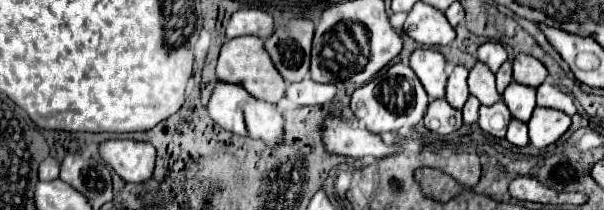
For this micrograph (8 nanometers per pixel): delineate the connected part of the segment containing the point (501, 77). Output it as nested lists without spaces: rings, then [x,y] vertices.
[[[505,61],[495,75],[497,75],[497,91],[503,93],[505,87],[513,81],[513,77],[511,77],[511,61]]]

